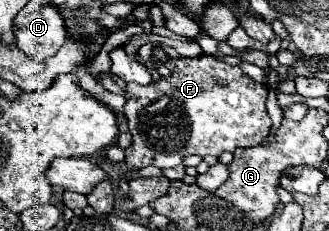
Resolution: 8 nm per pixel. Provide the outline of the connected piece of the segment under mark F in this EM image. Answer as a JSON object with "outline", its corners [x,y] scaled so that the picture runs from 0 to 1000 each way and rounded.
{"outline":[[[596,247],[596,255],[523,255],[535,307],[517,342],[486,342],[480,359],[422,368],[389,359],[380,377],[383,455],[377,506],[389,524],[389,567],[401,584],[395,636],[377,645],[383,714],[395,732],[438,732],[450,714],[468,723],[535,723],[571,671],[650,671],[663,680],[681,654],[711,654],[717,636],[766,636],[790,628],[796,602],[821,576],[821,506],[809,481],[809,411],[815,377],[802,359],[778,359],[754,333],[729,290],[687,281],[657,247]]]}

